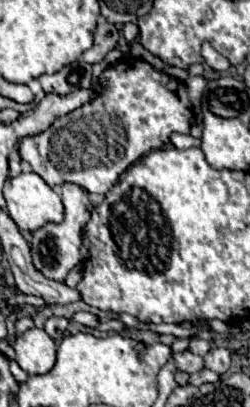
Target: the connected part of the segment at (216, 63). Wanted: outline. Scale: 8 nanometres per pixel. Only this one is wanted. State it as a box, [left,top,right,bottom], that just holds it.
[201,42,229,72]

